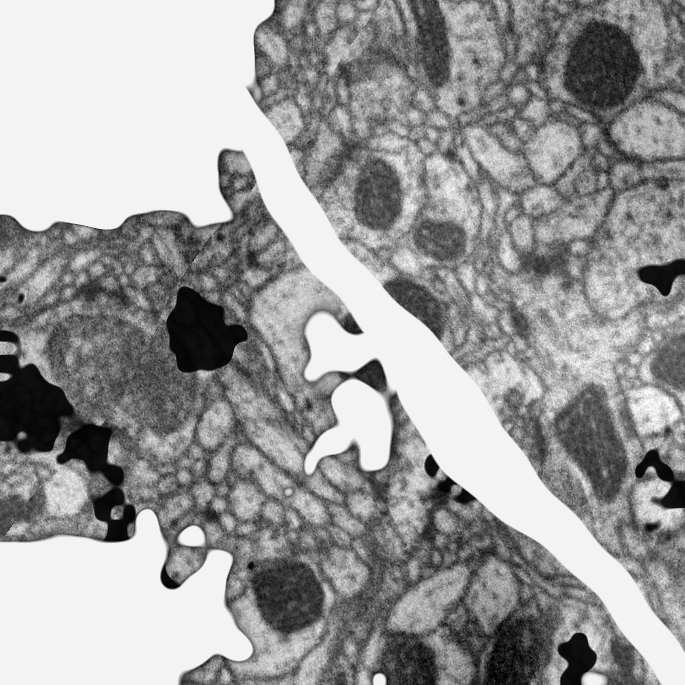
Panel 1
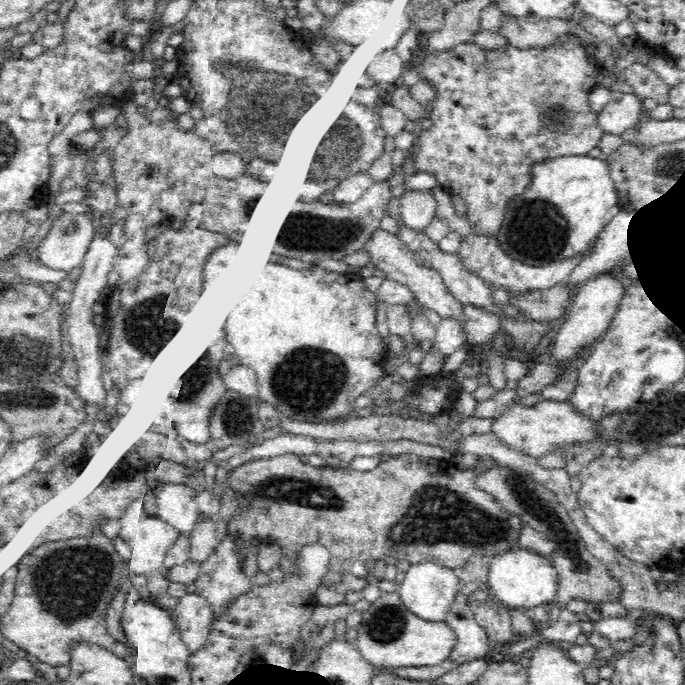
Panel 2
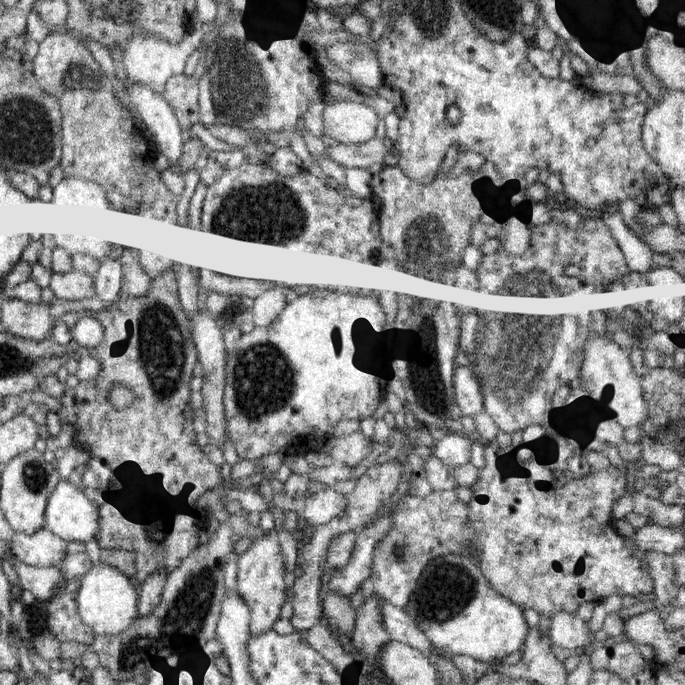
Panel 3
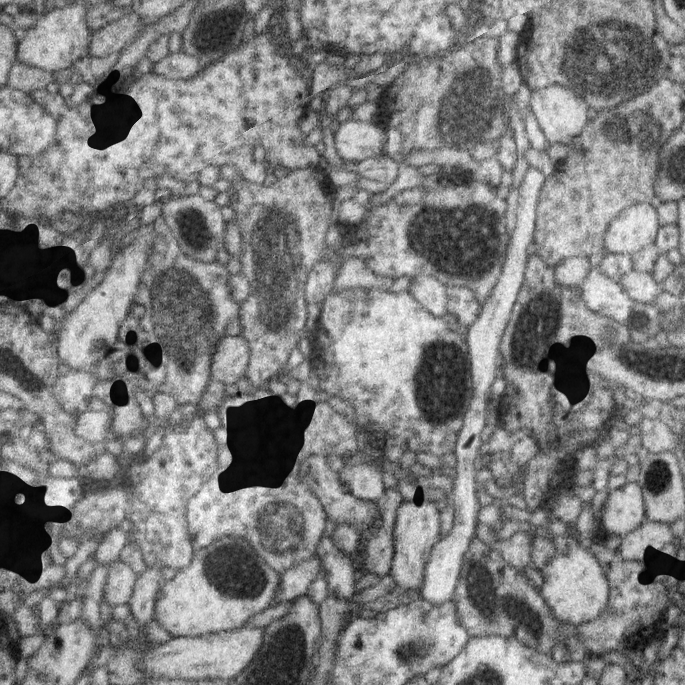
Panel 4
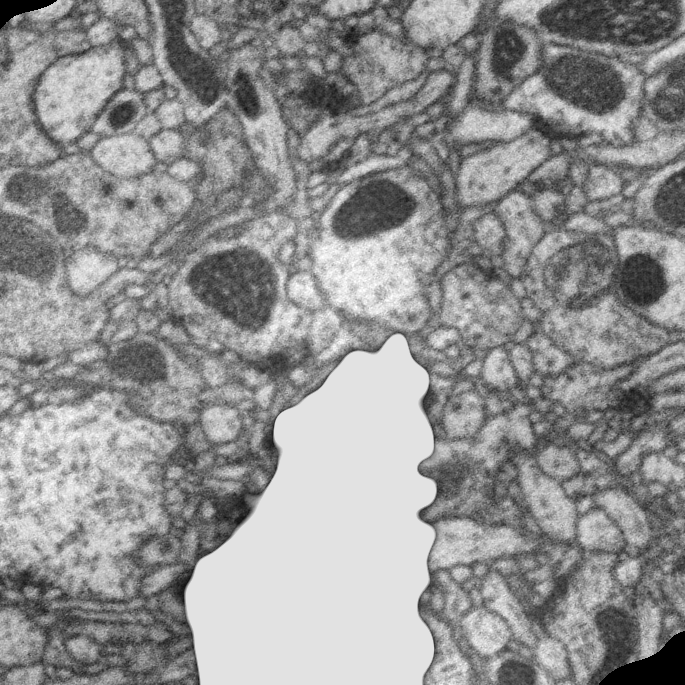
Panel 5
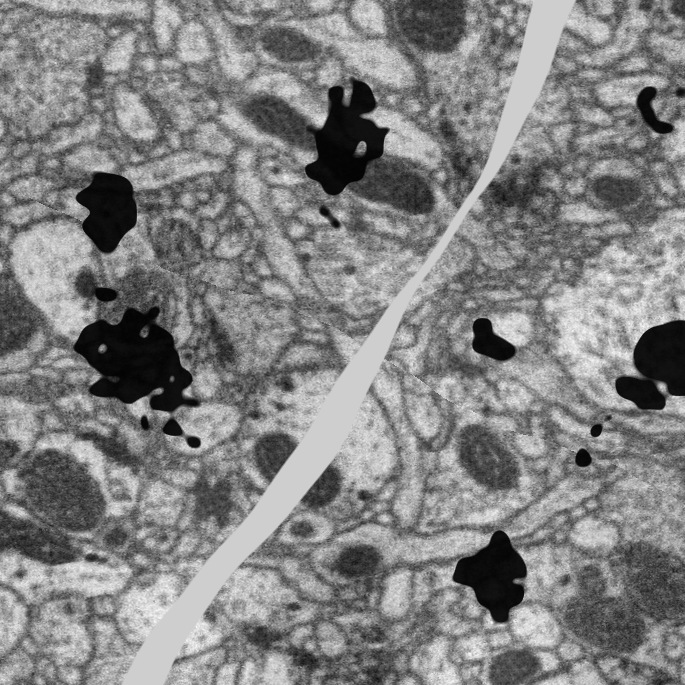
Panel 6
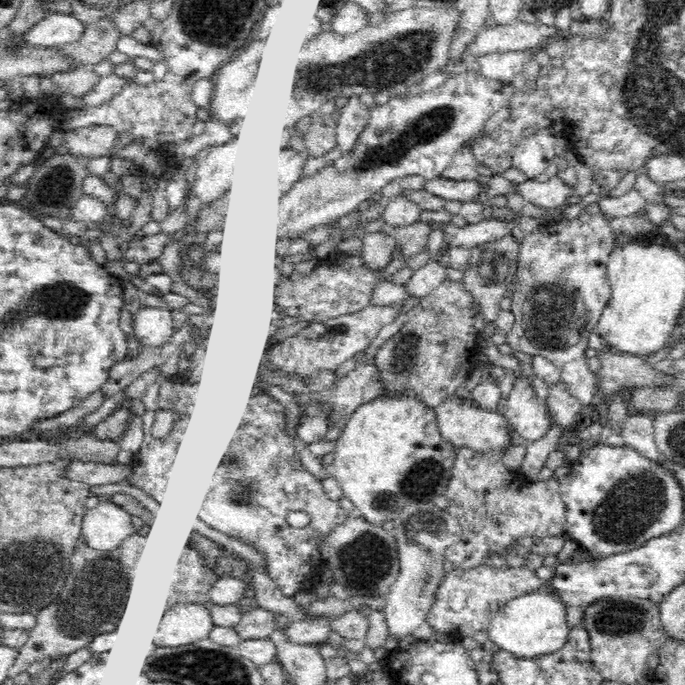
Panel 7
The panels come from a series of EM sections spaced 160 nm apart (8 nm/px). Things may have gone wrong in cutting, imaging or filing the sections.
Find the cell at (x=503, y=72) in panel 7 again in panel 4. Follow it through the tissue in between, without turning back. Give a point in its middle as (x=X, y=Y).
(x=73, y=392)

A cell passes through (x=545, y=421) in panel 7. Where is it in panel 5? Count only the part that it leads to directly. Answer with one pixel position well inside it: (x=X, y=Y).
(x=523, y=228)

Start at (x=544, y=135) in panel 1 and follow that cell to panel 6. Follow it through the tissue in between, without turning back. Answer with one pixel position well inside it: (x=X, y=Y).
(x=535, y=625)

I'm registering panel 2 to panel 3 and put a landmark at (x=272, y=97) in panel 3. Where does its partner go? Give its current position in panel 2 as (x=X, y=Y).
(x=40, y=318)

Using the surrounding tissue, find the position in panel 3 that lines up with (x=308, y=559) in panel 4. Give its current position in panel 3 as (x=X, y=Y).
(x=366, y=583)

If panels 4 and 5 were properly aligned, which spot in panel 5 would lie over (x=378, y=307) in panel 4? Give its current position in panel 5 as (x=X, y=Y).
(x=342, y=322)

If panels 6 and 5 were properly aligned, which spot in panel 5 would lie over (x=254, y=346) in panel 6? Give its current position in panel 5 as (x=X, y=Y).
(x=454, y=284)

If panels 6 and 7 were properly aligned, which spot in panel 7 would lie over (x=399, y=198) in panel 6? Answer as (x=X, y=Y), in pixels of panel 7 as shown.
(x=290, y=212)

